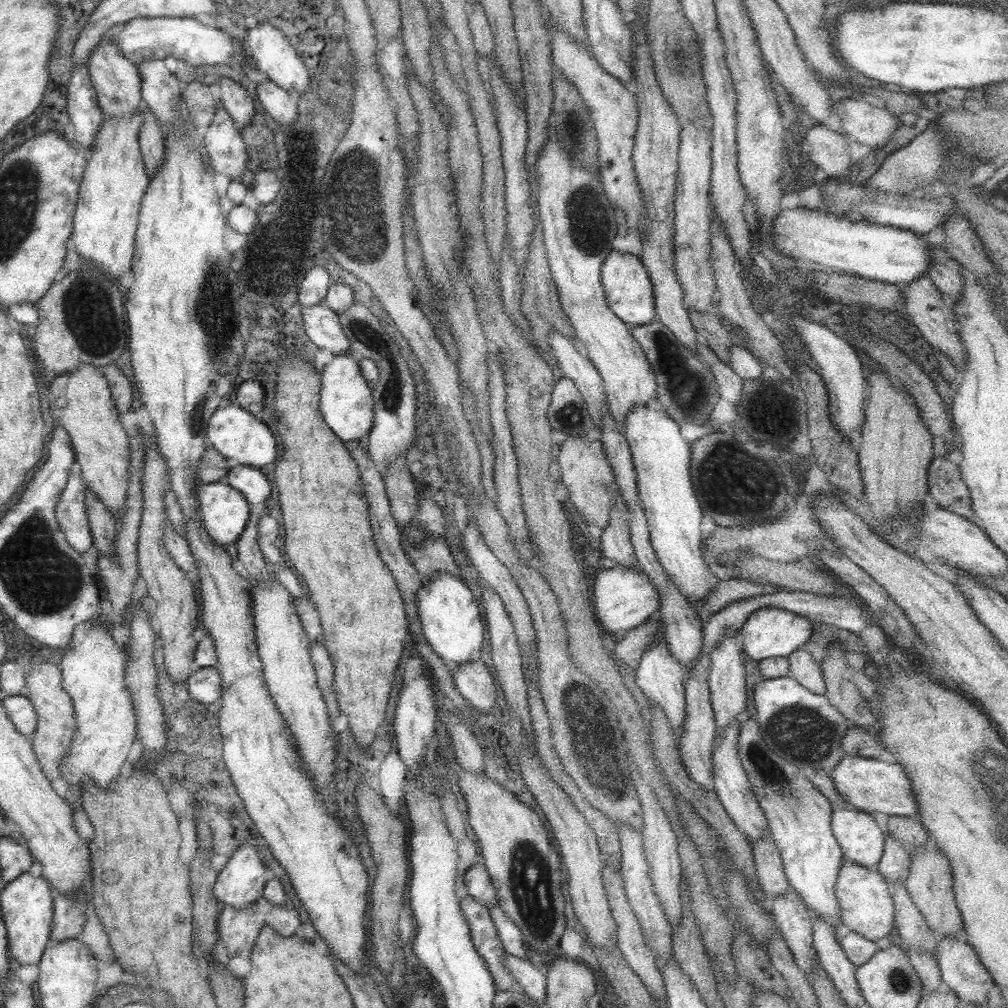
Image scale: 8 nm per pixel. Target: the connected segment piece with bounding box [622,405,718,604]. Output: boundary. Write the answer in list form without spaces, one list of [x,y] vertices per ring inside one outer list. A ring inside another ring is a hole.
[[[656,405],[633,406],[625,414],[623,422],[622,433],[630,450],[636,495],[646,520],[649,545],[673,586],[685,595],[689,604],[696,604],[706,599],[710,588],[713,588],[718,578],[705,564],[703,552],[701,552],[703,540],[699,537],[699,522],[701,522],[702,512],[689,478],[690,444],[679,435],[678,424],[665,414],[658,412]]]

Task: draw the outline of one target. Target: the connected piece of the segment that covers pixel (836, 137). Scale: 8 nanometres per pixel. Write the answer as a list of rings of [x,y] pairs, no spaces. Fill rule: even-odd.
[[[813,125],[802,136],[799,142],[805,159],[811,160],[811,164],[823,170],[827,178],[847,176],[847,168],[851,162],[847,140],[841,133],[831,131],[823,125]]]

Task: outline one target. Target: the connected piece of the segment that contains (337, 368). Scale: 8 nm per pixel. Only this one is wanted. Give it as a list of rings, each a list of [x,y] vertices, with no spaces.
[[[349,353],[338,354],[318,369],[320,389],[318,410],[327,428],[343,442],[368,434],[373,420],[372,387],[361,374],[358,361]]]

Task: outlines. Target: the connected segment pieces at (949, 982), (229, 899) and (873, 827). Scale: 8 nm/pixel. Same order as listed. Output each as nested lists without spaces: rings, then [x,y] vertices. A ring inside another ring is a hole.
[[[942,938],[937,942],[936,963],[940,972],[942,986],[951,991],[959,1002],[968,1002],[974,1006],[989,1006],[987,991],[993,986],[993,980],[985,967],[978,961],[976,952],[967,943],[956,938]]]
[[[242,844],[235,849],[224,867],[217,873],[217,880],[215,880],[212,890],[216,902],[221,902],[223,906],[230,906],[235,910],[247,907],[252,902],[256,902],[259,897],[270,902],[273,906],[282,906],[288,903],[283,886],[277,878],[268,876],[258,852],[249,844]]]
[[[833,810],[831,831],[845,863],[870,868],[879,862],[885,834],[869,814],[858,810]]]

